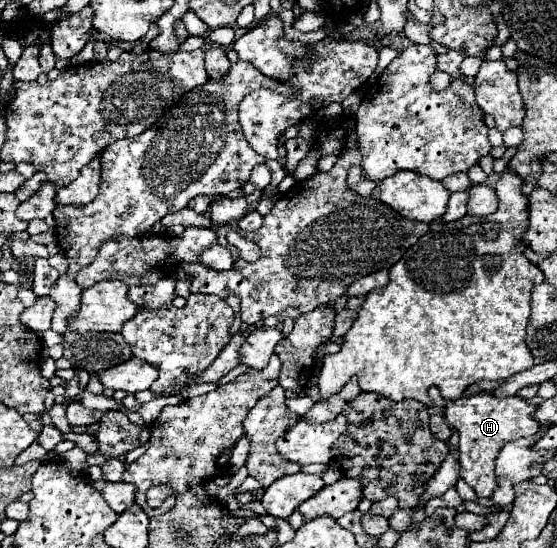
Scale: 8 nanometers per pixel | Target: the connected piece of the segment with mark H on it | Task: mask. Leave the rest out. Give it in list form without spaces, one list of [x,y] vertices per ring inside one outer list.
[[[480,392],[468,398],[462,396],[446,404],[446,420],[460,434],[460,476],[470,488],[474,488],[478,498],[490,498],[496,488],[494,460],[502,446],[506,442],[532,436],[540,430],[540,422],[534,422],[534,410],[536,406],[518,396],[496,398],[490,392]]]

